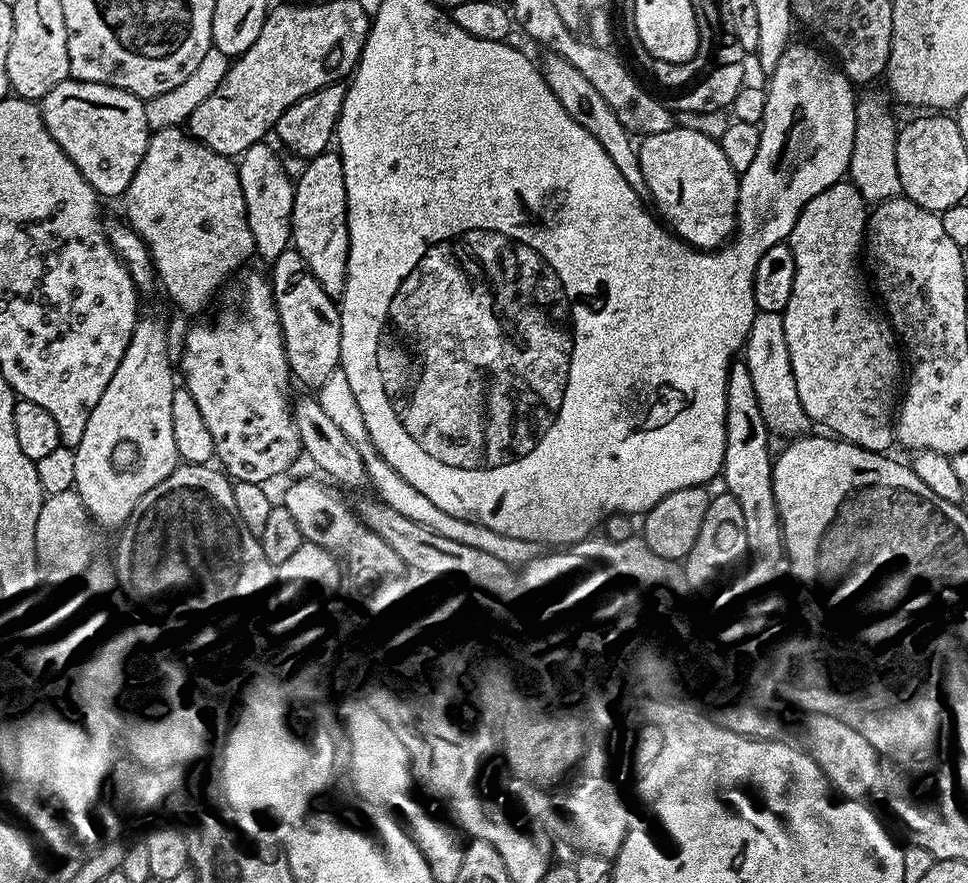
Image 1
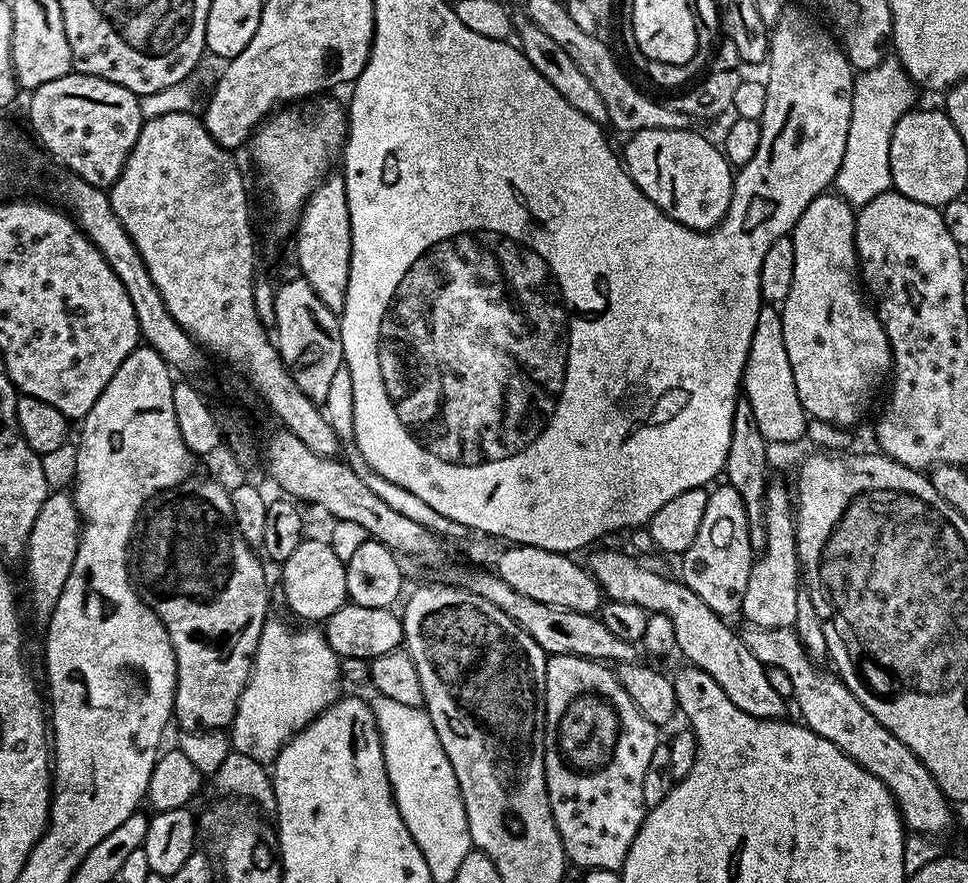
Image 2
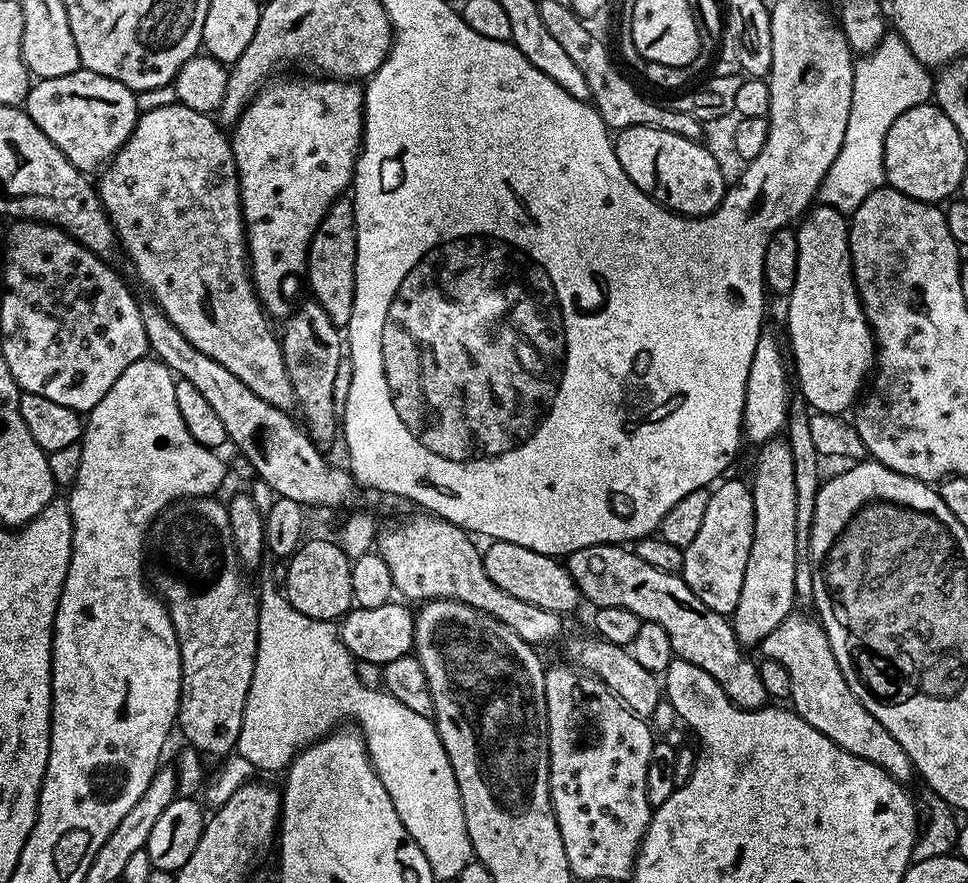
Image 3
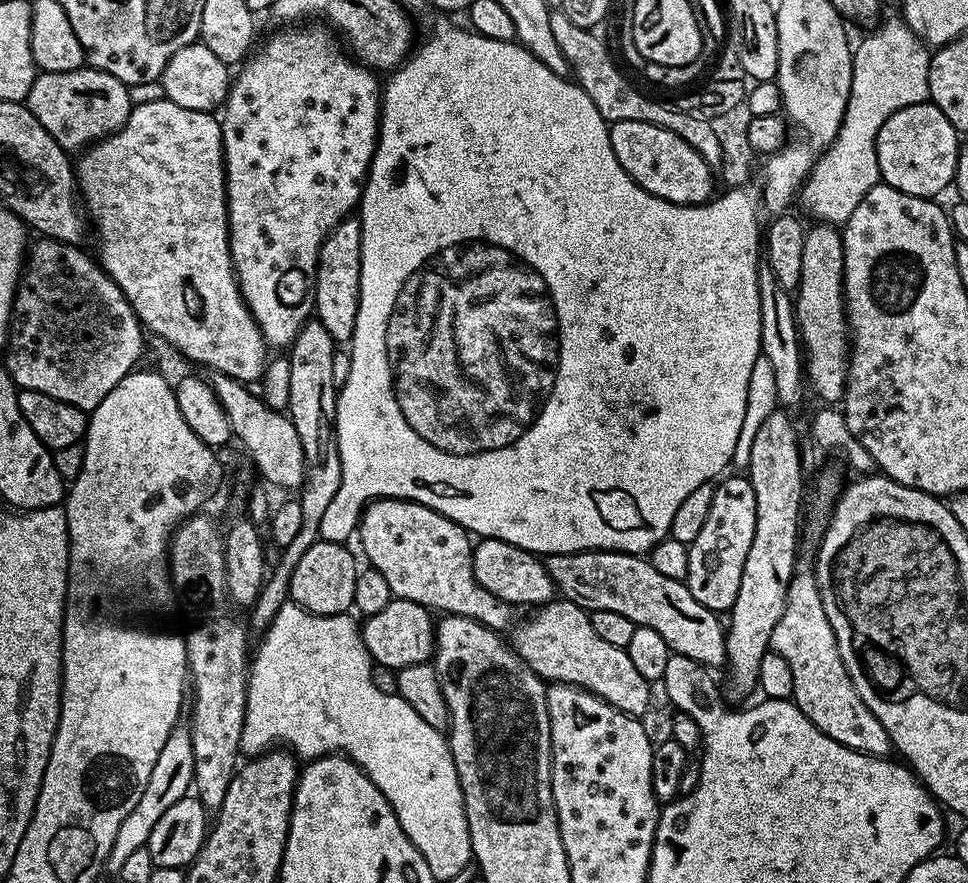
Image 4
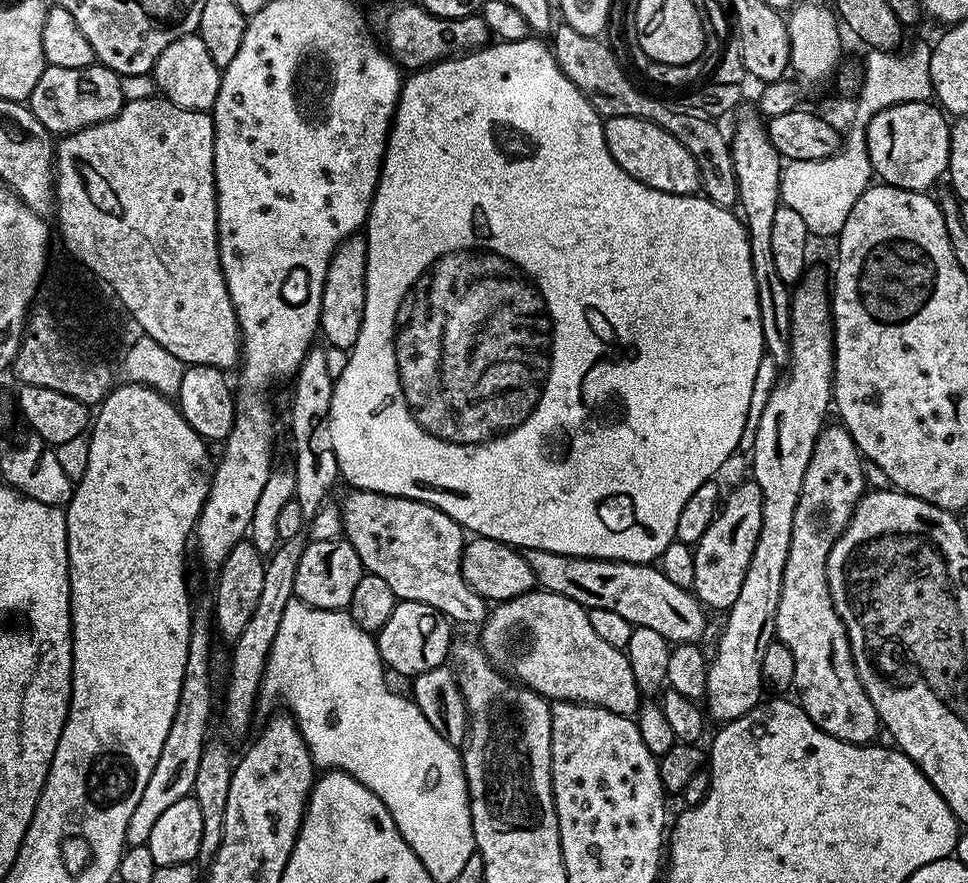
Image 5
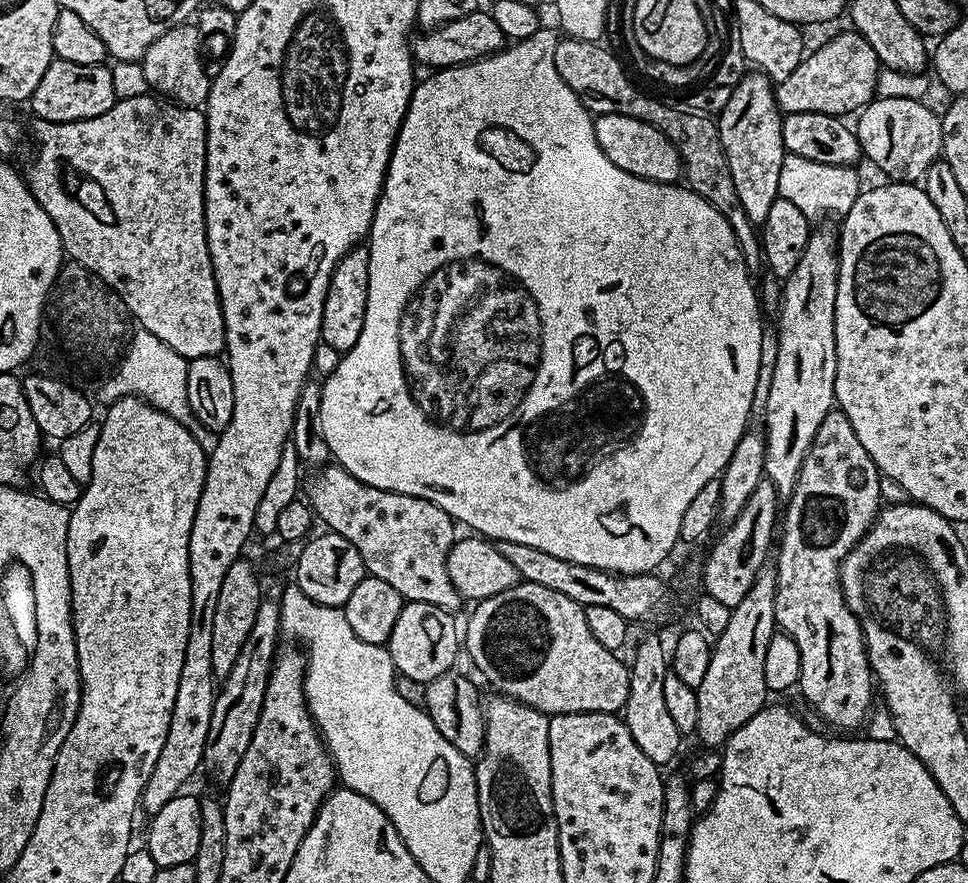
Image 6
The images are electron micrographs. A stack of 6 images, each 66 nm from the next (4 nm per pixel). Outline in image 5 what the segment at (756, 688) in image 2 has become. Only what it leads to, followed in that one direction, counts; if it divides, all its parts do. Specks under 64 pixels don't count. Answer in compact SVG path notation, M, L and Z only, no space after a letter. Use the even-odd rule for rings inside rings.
M541 548L524 552L537 585L543 591L562 594L586 609L611 610L637 628L655 630L673 645L699 641L704 632L705 609L691 591L674 586L659 567L589 556L567 556Z

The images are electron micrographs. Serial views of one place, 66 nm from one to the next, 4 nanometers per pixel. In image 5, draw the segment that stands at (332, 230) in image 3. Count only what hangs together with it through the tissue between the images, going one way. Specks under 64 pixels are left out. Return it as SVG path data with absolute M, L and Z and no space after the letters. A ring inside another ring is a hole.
M357 234L347 236L336 247L329 265L326 266L326 278L322 286L320 299L319 335L328 339L333 348L351 350L358 342L358 334L362 330L362 318L366 306L366 270L368 269L368 238Z

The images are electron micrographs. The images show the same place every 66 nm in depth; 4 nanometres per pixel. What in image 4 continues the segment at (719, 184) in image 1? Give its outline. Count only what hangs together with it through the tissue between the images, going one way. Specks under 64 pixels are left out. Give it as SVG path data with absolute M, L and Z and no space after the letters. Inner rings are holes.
M617 120L609 127L608 141L614 150L614 158L618 158L622 170L626 170L626 174L630 174L632 181L645 188L650 194L675 204L704 204L713 199L712 176L714 176L714 170L704 161L702 154L698 154L698 150L694 150L694 146L690 146L690 142L678 138L678 134L650 122Z

